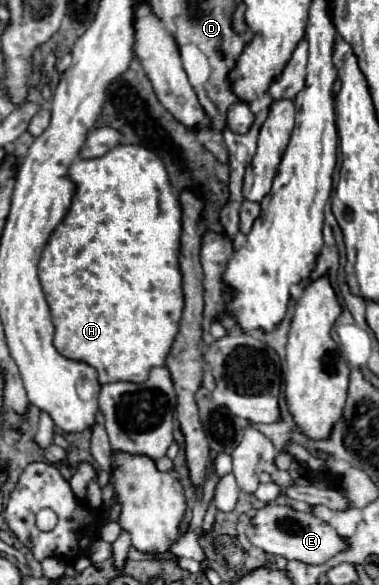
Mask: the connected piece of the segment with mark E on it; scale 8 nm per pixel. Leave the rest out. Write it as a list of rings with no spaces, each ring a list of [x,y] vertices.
[[[268,504],[260,508],[258,514],[250,520],[246,536],[252,542],[252,546],[262,548],[268,554],[280,554],[286,560],[298,560],[310,566],[324,564],[326,560],[334,558],[338,552],[344,552],[348,548],[348,542],[328,522],[316,518],[310,512],[298,512],[290,506],[278,504]]]

